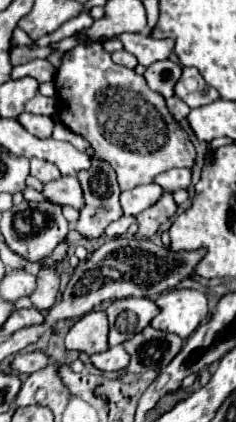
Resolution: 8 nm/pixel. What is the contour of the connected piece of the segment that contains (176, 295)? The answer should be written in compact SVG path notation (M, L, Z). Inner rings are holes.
M172 289L164 291L156 305L160 307L160 315L152 319L152 327L168 333L176 333L186 339L200 321L208 315L206 295L194 289Z

